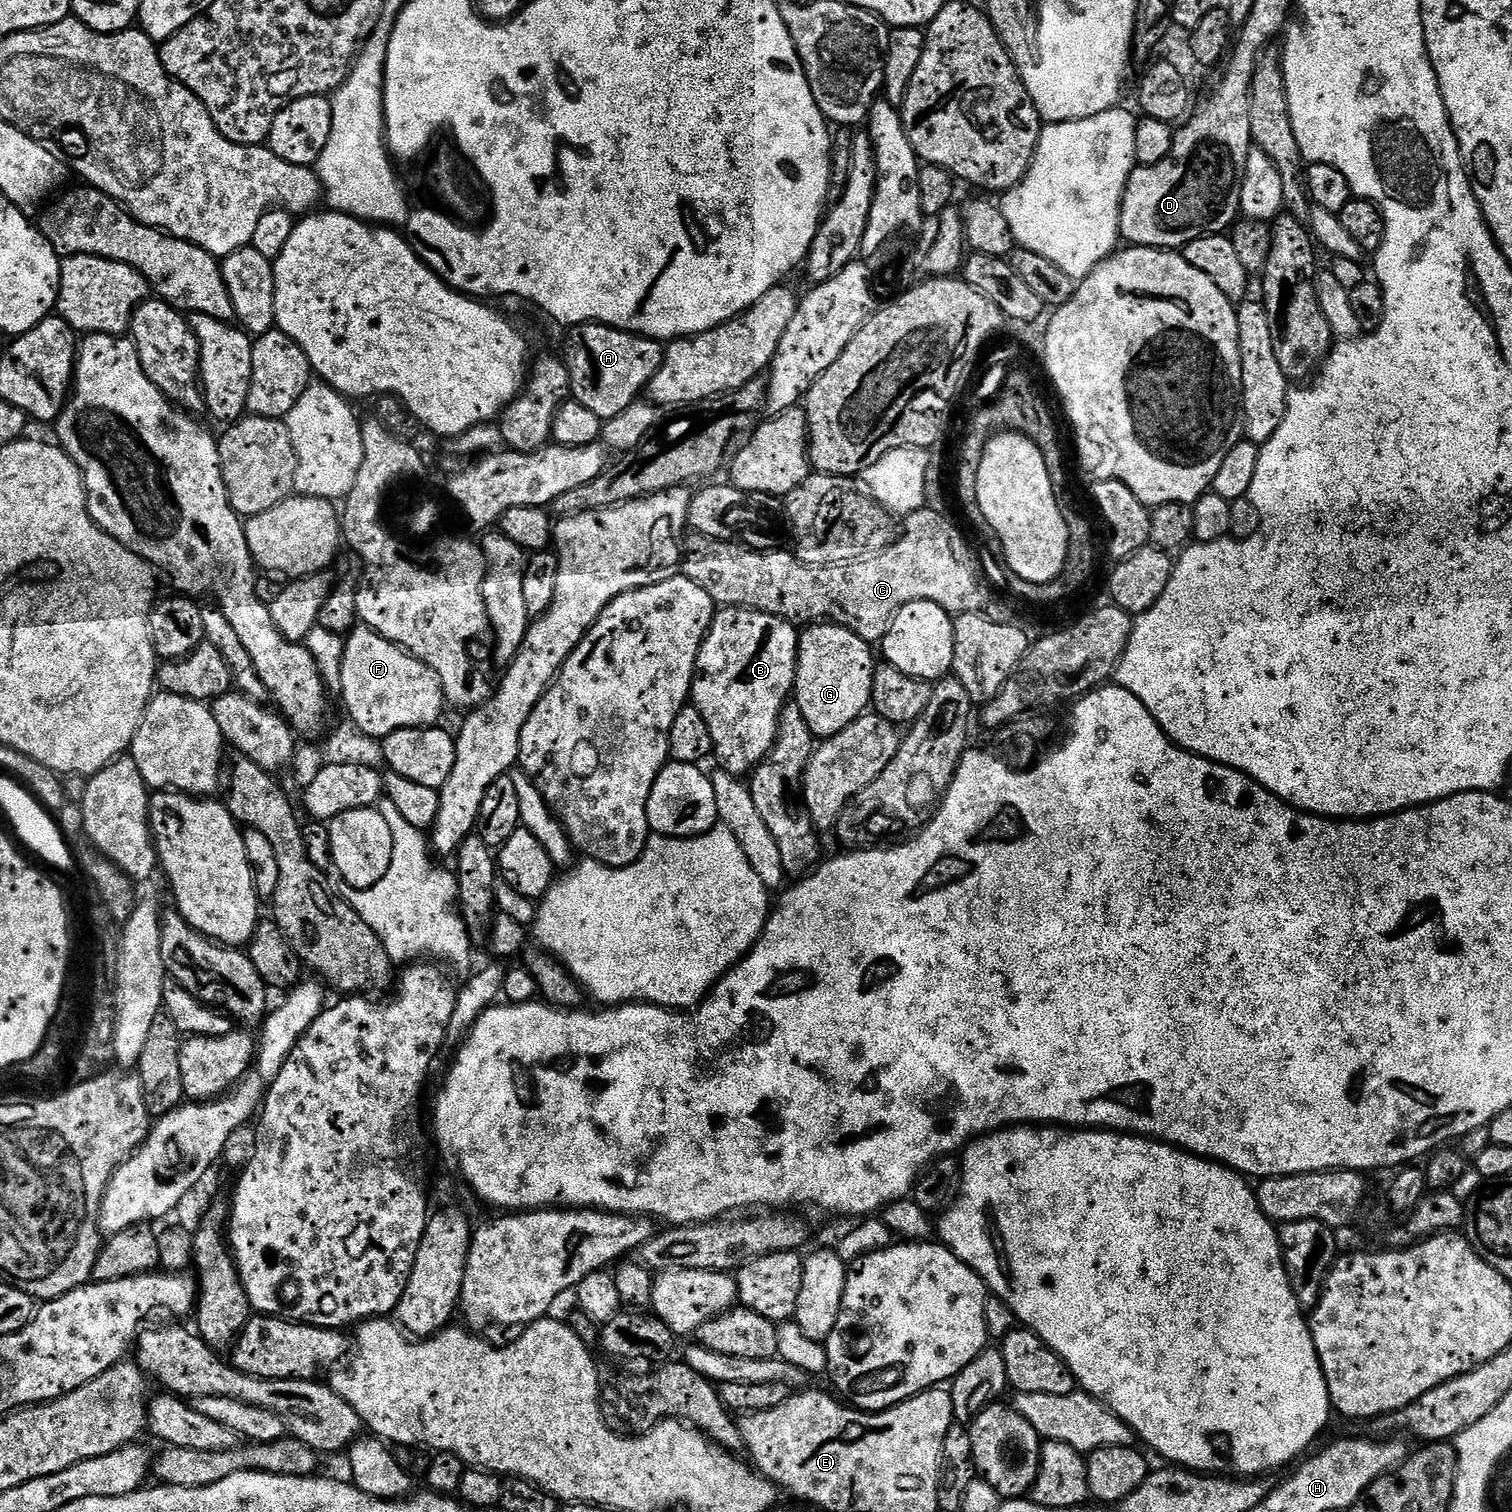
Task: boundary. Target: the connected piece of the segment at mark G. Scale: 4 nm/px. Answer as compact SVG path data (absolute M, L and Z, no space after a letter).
M821 622L805 627L799 633L799 638L800 651L796 654L794 702L802 710L806 726L810 726L813 736L831 738L846 730L846 726L850 726L858 717L869 711L876 690L878 660L872 657L873 645L869 641L858 638L858 634L840 624Z

